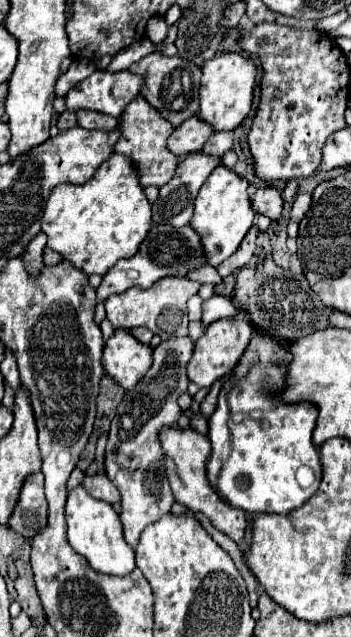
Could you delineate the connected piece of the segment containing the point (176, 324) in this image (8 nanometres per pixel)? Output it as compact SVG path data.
M167 276L155 282L151 288L143 290L139 286L125 290L123 294L109 296L105 300L105 310L107 310L107 320L115 328L135 328L135 326L145 326L159 334L163 340L175 338L175 336L187 336L187 300L197 294L199 282L187 280L187 278L177 278L177 276Z

